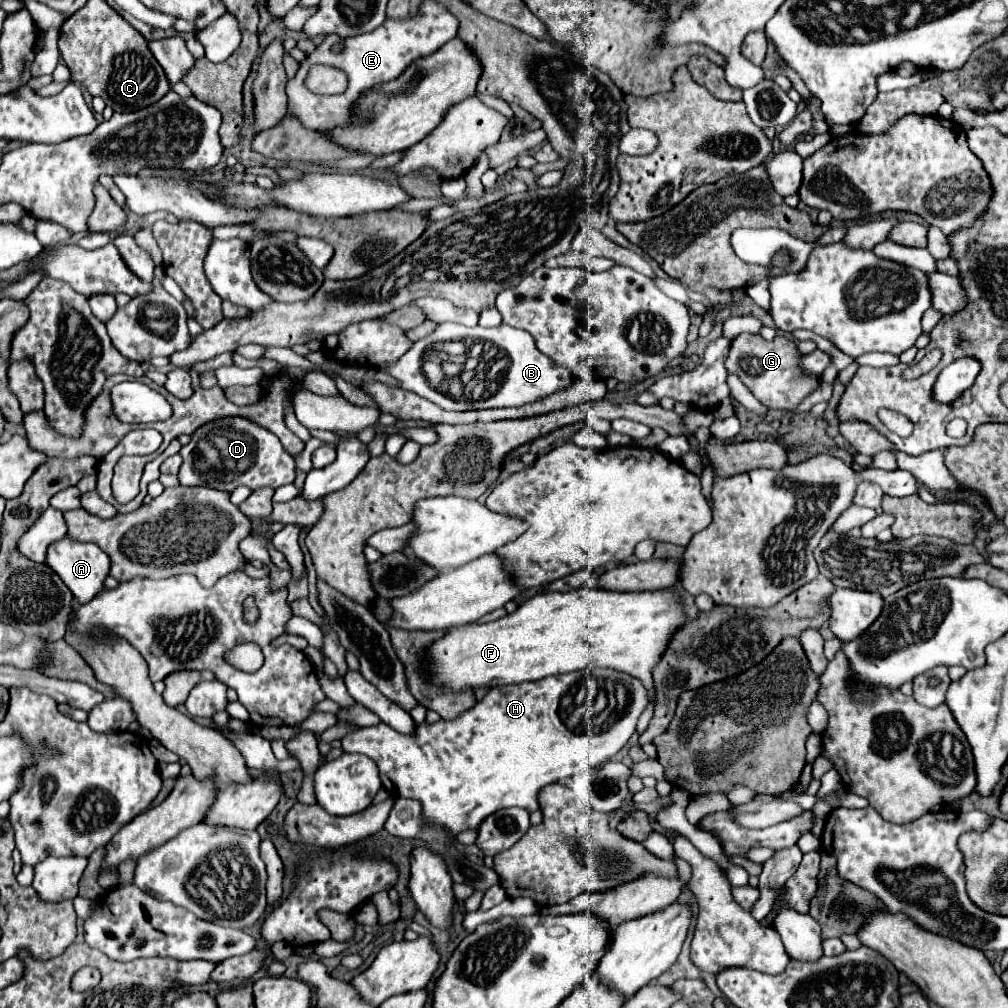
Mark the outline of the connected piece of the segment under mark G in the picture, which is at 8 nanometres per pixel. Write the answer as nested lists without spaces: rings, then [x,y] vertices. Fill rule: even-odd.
[[[743,333],[739,335],[729,351],[727,357],[727,371],[737,375],[743,385],[769,409],[793,409],[797,407],[817,385],[817,379],[805,377],[799,371],[799,349],[793,341],[785,337],[775,337],[773,341],[765,341],[759,335]]]

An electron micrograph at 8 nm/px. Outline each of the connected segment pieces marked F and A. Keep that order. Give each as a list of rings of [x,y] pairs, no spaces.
[[[583,585],[567,593],[537,593],[503,619],[485,625],[451,627],[443,639],[429,647],[429,677],[461,691],[465,687],[539,681],[547,675],[561,675],[589,665],[611,667],[641,679],[649,689],[649,705],[637,723],[641,735],[654,712],[653,667],[665,653],[675,629],[685,623],[683,597],[675,587],[627,593]]]
[[[65,537],[65,539],[49,545],[45,565],[51,567],[61,577],[61,581],[71,589],[73,597],[79,603],[87,603],[103,589],[103,579],[109,575],[111,561],[109,561],[107,553],[103,553],[95,543],[81,543],[71,537]]]

